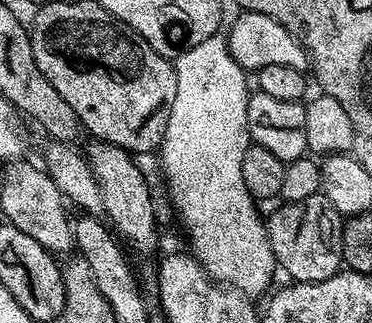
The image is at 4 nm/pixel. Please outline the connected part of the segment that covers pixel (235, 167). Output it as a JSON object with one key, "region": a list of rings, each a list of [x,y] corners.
{"region":[[[223,33],[205,37],[205,41],[201,41],[201,45],[193,45],[193,49],[174,56],[173,62],[177,73],[177,97],[173,97],[173,109],[169,113],[169,121],[165,125],[163,143],[157,152],[158,162],[161,164],[161,175],[167,178],[167,195],[171,198],[171,203],[175,206],[175,211],[179,214],[179,219],[183,222],[188,237],[191,238],[190,254],[195,256],[196,261],[207,270],[208,275],[220,283],[235,287],[248,297],[256,297],[255,295],[261,294],[270,285],[271,278],[274,277],[275,271],[277,272],[277,264],[271,242],[267,236],[267,225],[264,216],[259,216],[259,211],[255,208],[258,207],[257,200],[251,196],[249,189],[245,189],[245,177],[241,177],[241,160],[245,158],[245,149],[252,146],[251,134],[247,132],[248,72],[244,71],[241,65],[237,65],[237,61],[233,61],[233,53],[229,53],[227,37]]]}

